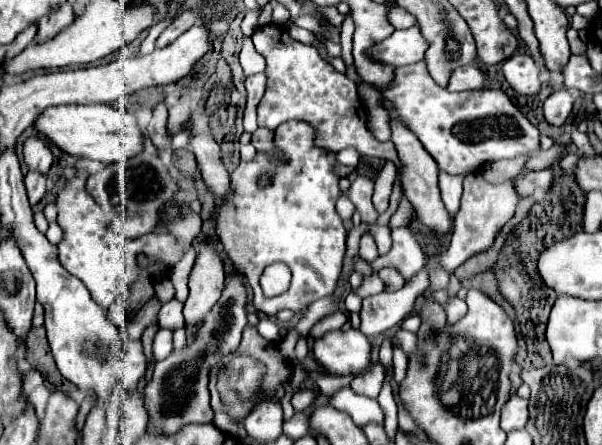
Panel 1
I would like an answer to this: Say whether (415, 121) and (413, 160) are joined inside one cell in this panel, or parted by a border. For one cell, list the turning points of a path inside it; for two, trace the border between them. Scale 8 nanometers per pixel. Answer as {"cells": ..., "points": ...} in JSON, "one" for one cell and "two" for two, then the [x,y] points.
{"cells":"two","points":[[389,116],[400,120],[412,131],[420,140],[420,143],[422,143],[424,149],[434,158],[434,161],[438,164],[439,171]]}

